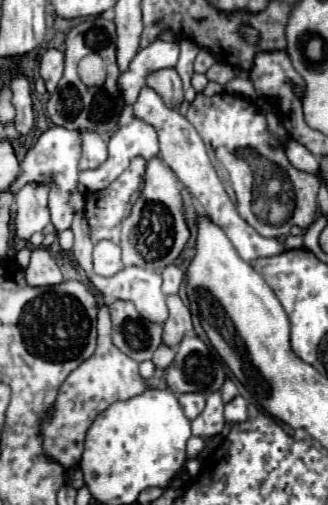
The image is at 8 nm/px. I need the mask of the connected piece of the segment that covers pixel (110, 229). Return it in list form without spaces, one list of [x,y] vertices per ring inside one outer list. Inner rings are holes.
[[[141,156],[133,158],[131,164],[127,166],[127,170],[111,184],[107,186],[105,190],[99,190],[99,194],[91,194],[89,202],[93,202],[93,210],[87,210],[89,216],[85,214],[87,218],[87,224],[89,224],[89,230],[91,230],[91,240],[93,244],[97,244],[97,240],[105,238],[105,240],[111,240],[111,242],[119,242],[119,224],[121,220],[129,214],[129,208],[131,208],[131,200],[133,196],[139,192],[141,188],[141,182],[143,182],[143,174],[145,174],[145,160]]]

